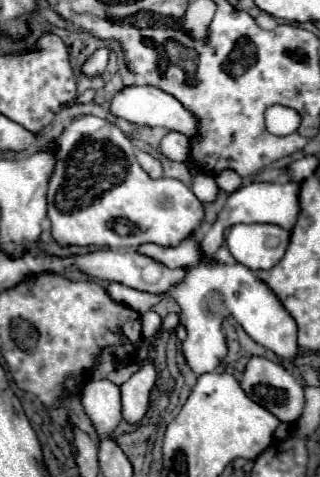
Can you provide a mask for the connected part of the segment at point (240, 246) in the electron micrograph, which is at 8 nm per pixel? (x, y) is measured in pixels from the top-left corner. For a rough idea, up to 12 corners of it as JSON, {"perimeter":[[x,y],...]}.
{"perimeter":[[233,225],[227,247],[237,263],[271,269],[285,255],[279,225]]}

